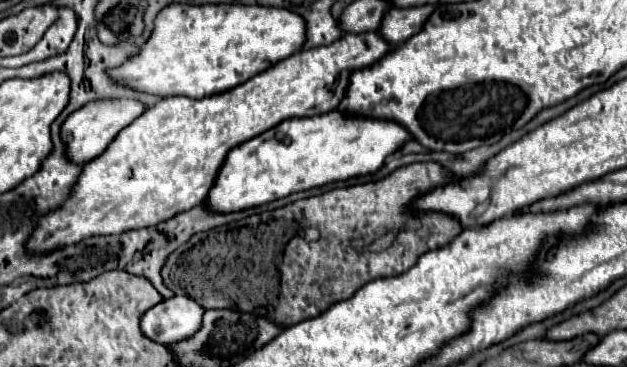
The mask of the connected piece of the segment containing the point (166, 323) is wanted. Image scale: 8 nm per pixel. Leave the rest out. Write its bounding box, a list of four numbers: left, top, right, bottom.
[141,297,203,345]

